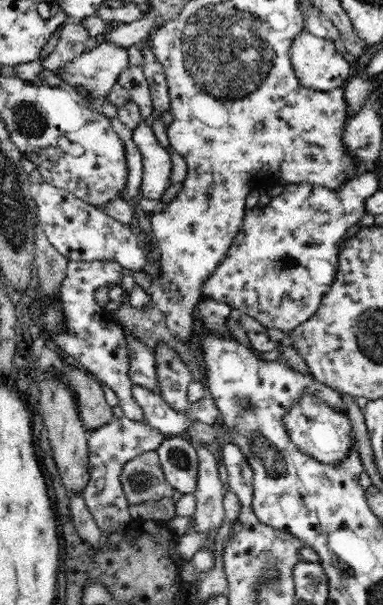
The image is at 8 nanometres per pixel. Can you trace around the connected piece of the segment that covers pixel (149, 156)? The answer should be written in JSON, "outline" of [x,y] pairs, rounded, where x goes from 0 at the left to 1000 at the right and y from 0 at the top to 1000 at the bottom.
{"outline":[[[360,205],[345,217],[345,231],[373,256],[373,291],[366,304],[373,327],[418,329],[446,291],[446,255],[433,245],[420,245],[394,208]]]}

